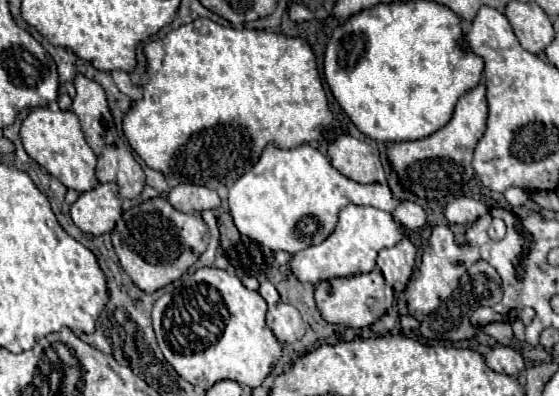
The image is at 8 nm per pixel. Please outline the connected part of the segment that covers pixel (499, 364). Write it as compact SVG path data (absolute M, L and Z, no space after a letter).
M496 344L490 348L490 352L484 356L486 364L494 370L494 372L500 372L500 374L508 374L508 376L518 376L522 370L524 370L524 360L522 356L508 348L508 346L502 346L502 344Z

